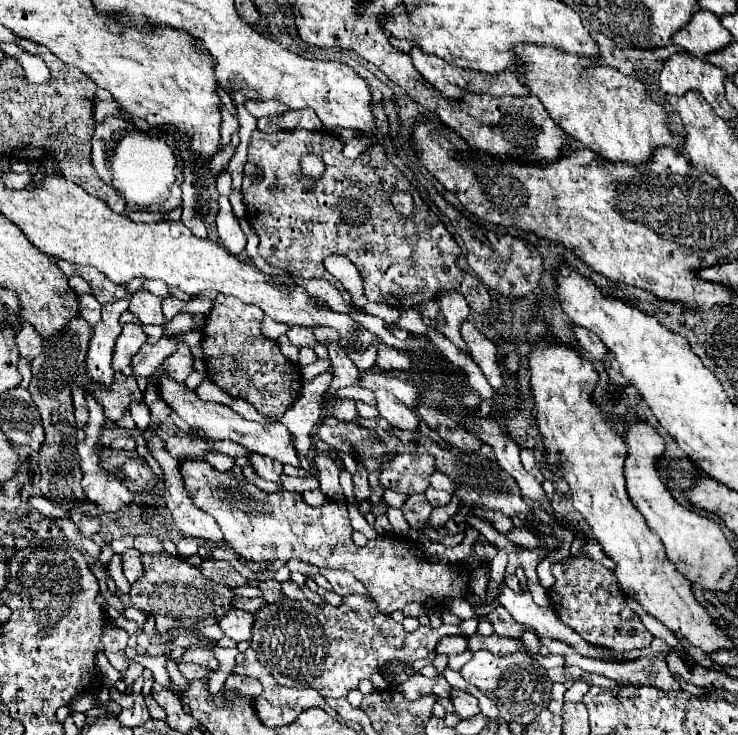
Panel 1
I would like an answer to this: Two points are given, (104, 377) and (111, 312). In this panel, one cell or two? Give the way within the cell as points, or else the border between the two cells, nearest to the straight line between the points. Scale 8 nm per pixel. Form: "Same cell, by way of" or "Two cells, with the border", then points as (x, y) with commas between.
Same cell, by way of (106, 370)

